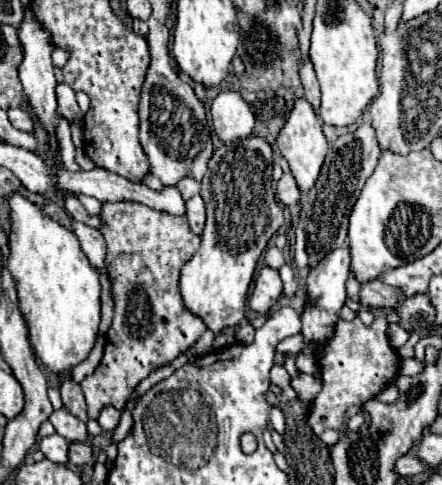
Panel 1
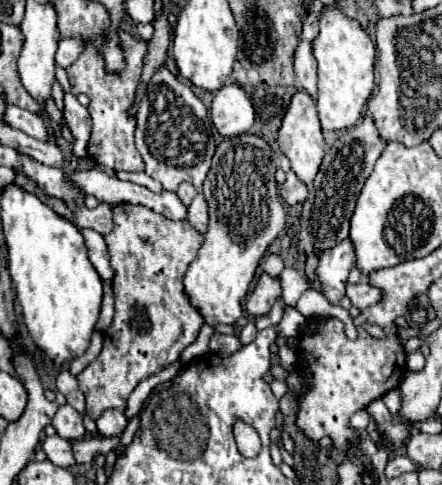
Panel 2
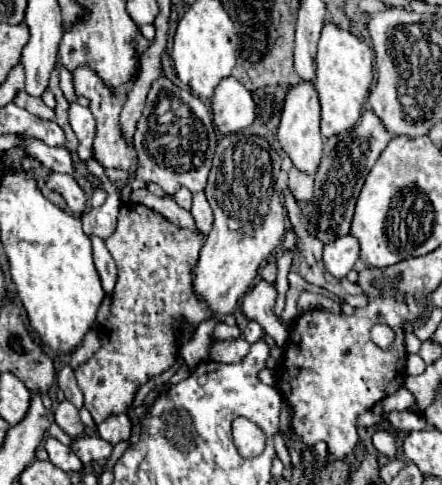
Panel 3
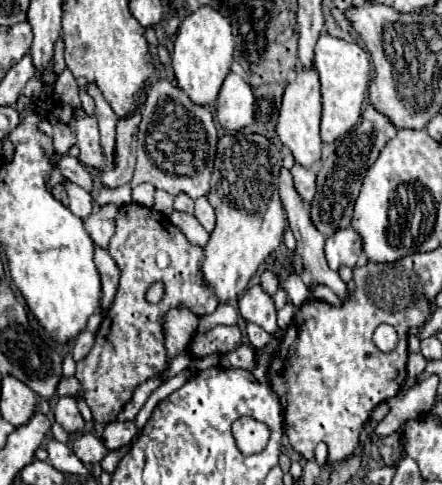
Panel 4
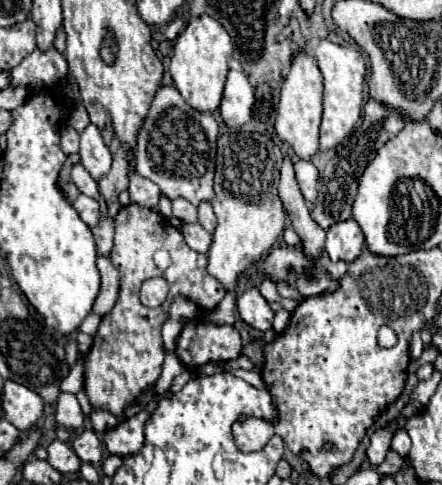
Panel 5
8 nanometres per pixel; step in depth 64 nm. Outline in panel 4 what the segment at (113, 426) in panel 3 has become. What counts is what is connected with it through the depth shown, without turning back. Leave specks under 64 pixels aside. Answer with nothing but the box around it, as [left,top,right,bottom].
[102,422,138,450]

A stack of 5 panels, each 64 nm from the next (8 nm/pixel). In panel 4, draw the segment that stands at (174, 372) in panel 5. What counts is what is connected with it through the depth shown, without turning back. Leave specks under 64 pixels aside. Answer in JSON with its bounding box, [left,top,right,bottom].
[164,306,198,366]

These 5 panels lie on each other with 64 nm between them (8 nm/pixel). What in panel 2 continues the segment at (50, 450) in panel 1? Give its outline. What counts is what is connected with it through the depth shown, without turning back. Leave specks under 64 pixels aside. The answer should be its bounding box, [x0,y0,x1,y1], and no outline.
[42,436,76,468]

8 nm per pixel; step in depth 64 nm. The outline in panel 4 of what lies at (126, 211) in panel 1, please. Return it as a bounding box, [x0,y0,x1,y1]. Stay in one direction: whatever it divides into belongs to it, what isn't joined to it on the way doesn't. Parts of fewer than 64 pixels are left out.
[76,204,218,424]

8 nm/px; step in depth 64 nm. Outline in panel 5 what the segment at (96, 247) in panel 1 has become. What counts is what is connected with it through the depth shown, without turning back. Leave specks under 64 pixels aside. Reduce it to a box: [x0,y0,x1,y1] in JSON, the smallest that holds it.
[92,256,120,316]

